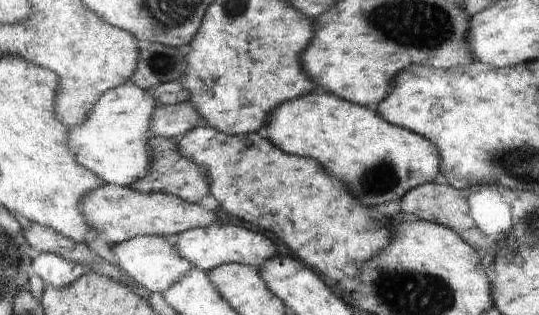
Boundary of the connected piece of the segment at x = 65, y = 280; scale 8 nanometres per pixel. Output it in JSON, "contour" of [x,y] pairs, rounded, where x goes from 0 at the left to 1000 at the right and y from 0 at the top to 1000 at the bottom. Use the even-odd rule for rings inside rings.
{"contour":[[[67,806],[63,819],[63,867],[78,886],[83,908],[100,908],[100,914],[122,914],[137,902],[148,876],[163,867],[160,832],[141,838],[126,832],[108,806]]]}

